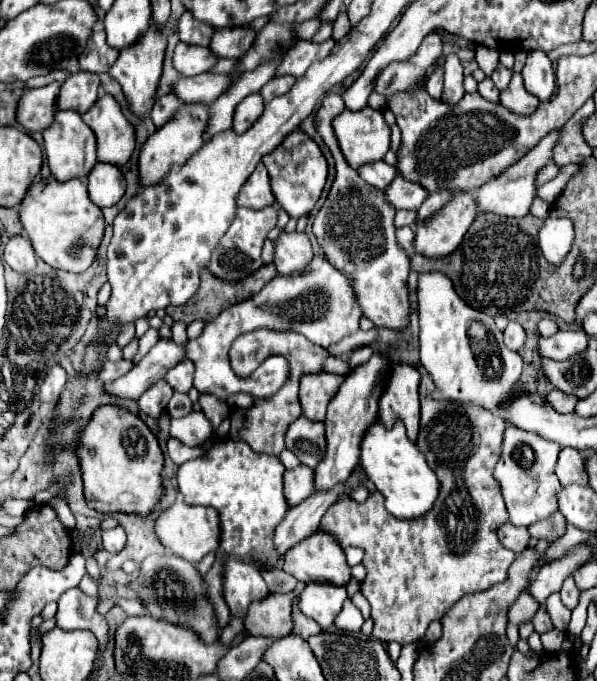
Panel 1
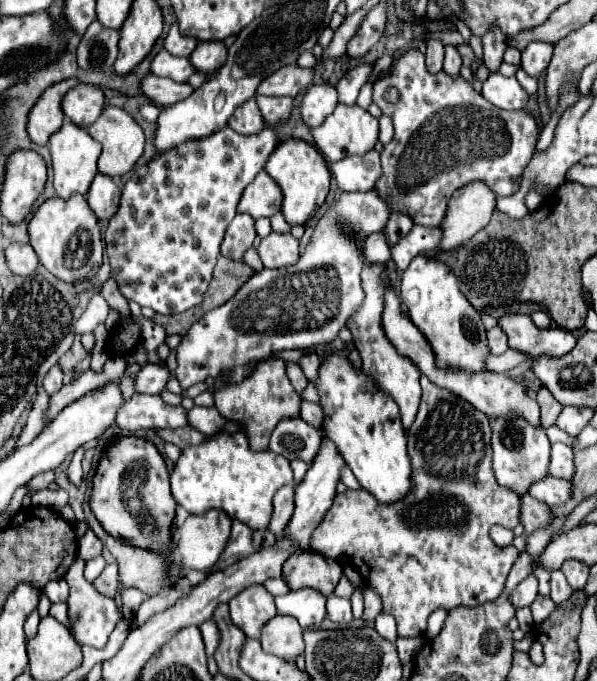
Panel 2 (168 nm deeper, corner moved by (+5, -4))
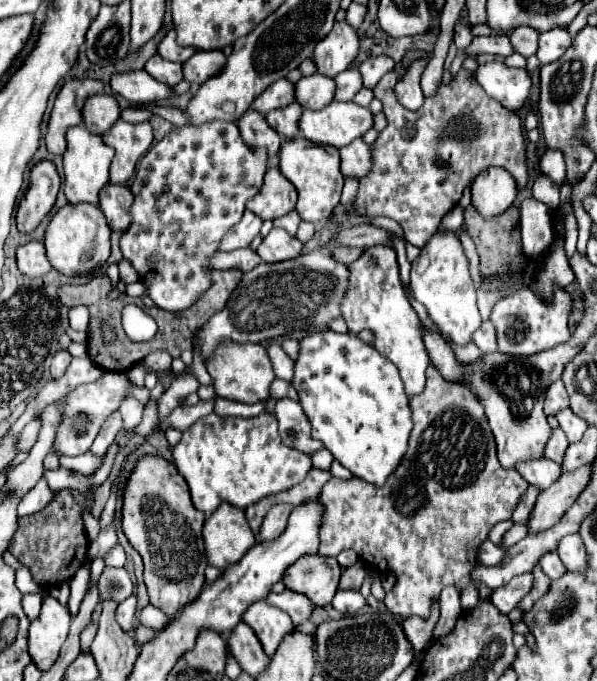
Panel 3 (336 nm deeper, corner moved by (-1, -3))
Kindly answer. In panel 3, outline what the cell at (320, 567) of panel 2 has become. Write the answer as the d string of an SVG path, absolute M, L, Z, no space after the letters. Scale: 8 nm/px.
M303 555L283 575L287 589L303 593L311 599L313 605L329 605L339 585L339 563L331 557L321 555Z

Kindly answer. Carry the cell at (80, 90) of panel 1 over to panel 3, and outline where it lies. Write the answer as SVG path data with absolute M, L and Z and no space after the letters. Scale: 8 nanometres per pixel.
M93 95L85 101L85 107L83 107L83 121L85 121L85 127L95 133L95 135L101 135L105 133L107 129L113 127L113 123L119 119L119 103L113 95Z

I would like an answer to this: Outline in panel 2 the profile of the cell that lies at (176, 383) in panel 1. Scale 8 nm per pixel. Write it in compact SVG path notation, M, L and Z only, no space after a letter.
M147 364L135 378L137 392L141 394L159 394L167 388L171 370L167 364Z

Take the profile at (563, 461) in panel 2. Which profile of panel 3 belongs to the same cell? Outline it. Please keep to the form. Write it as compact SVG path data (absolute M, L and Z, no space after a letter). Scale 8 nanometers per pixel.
M559 427L553 429L551 431L551 439L547 441L547 447L545 447L545 457L551 459L551 461L555 461L555 463L561 463L567 445L569 445L569 441L567 441L565 433Z

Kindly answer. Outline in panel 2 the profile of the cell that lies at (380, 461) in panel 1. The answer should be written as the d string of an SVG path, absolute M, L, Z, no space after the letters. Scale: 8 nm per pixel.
M341 356L323 360L315 384L319 386L321 408L325 412L323 434L337 444L337 450L353 470L361 488L371 492L381 504L395 504L409 496L409 492L413 492L413 470L397 404L377 390L363 372L353 370L349 360Z

